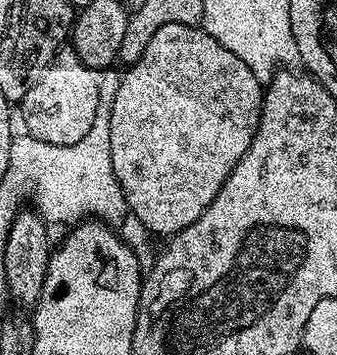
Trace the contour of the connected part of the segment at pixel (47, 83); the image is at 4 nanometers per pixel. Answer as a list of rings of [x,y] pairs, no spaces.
[[[65,44],[55,53],[55,59],[41,72],[41,80],[29,88],[23,98],[22,129],[45,144],[72,146],[82,140],[93,128],[99,103],[99,74],[91,70],[77,56],[77,52]]]

